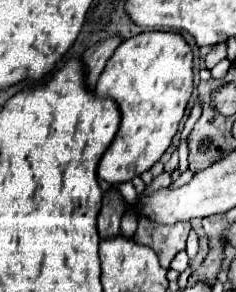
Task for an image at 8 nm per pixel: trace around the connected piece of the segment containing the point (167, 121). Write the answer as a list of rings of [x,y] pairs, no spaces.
[[[157,30],[133,36],[123,44],[119,42],[121,40],[103,40],[83,54],[87,88],[95,88],[93,92],[99,98],[117,102],[121,112],[119,130],[97,166],[97,176],[111,186],[129,182],[159,162],[179,128],[193,90],[193,54],[181,34]]]

